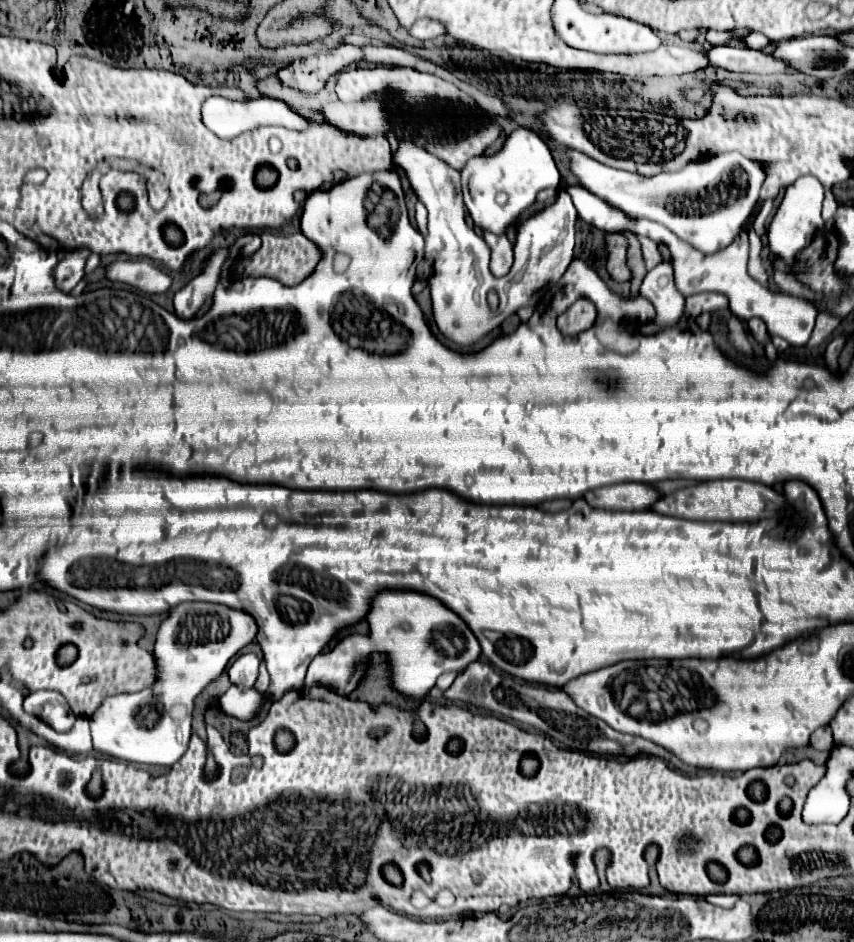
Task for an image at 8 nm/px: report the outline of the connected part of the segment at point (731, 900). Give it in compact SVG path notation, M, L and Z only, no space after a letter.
M722 894L722 896L706 896L706 900L714 906L720 906L720 908L732 908L736 904L738 896L724 896Z

